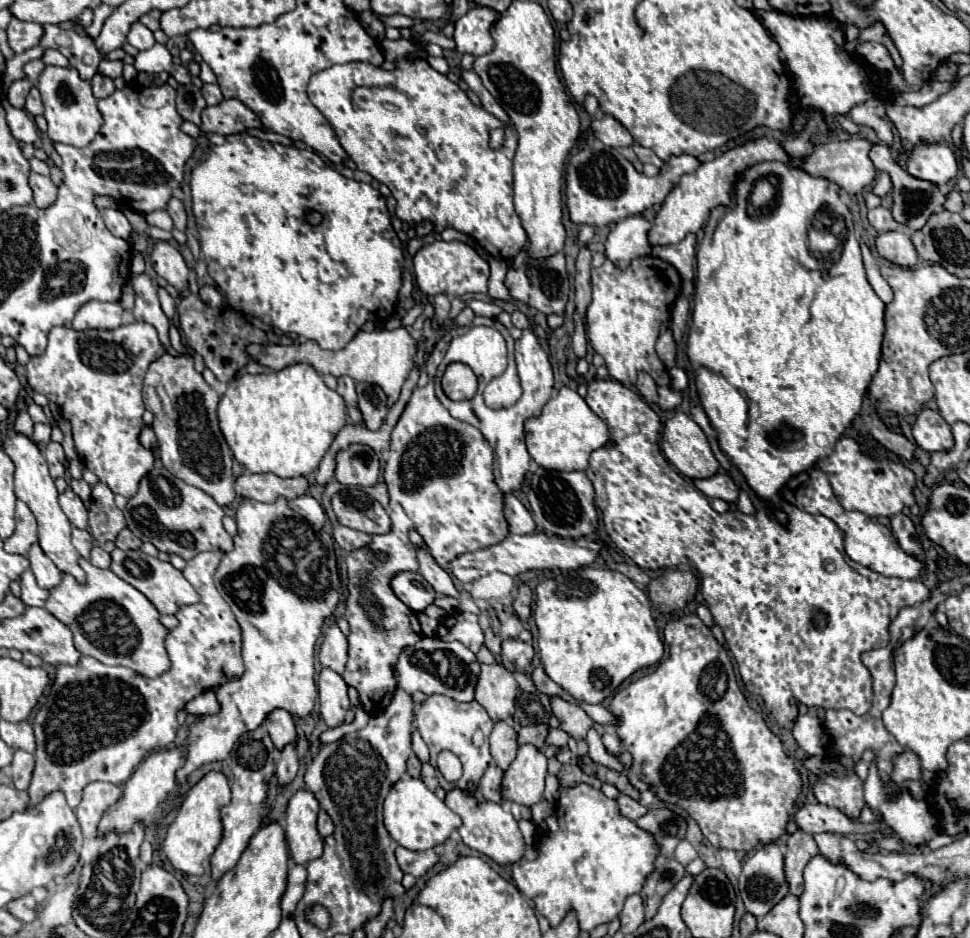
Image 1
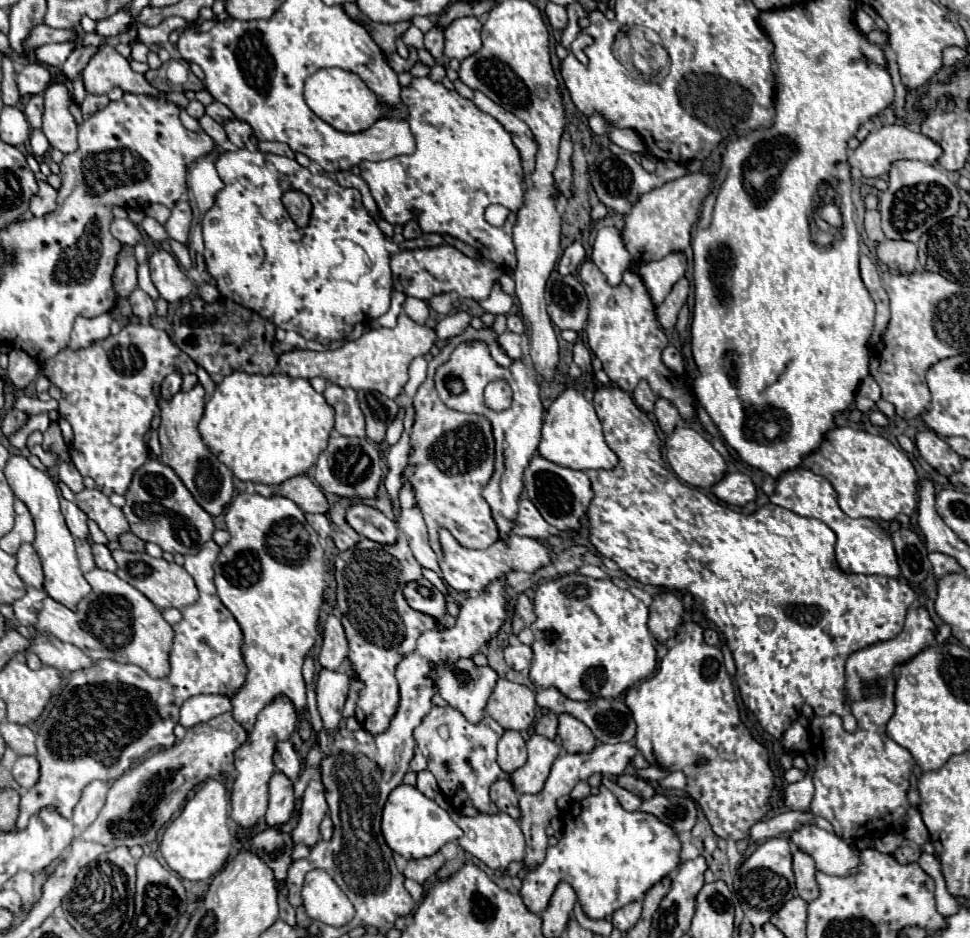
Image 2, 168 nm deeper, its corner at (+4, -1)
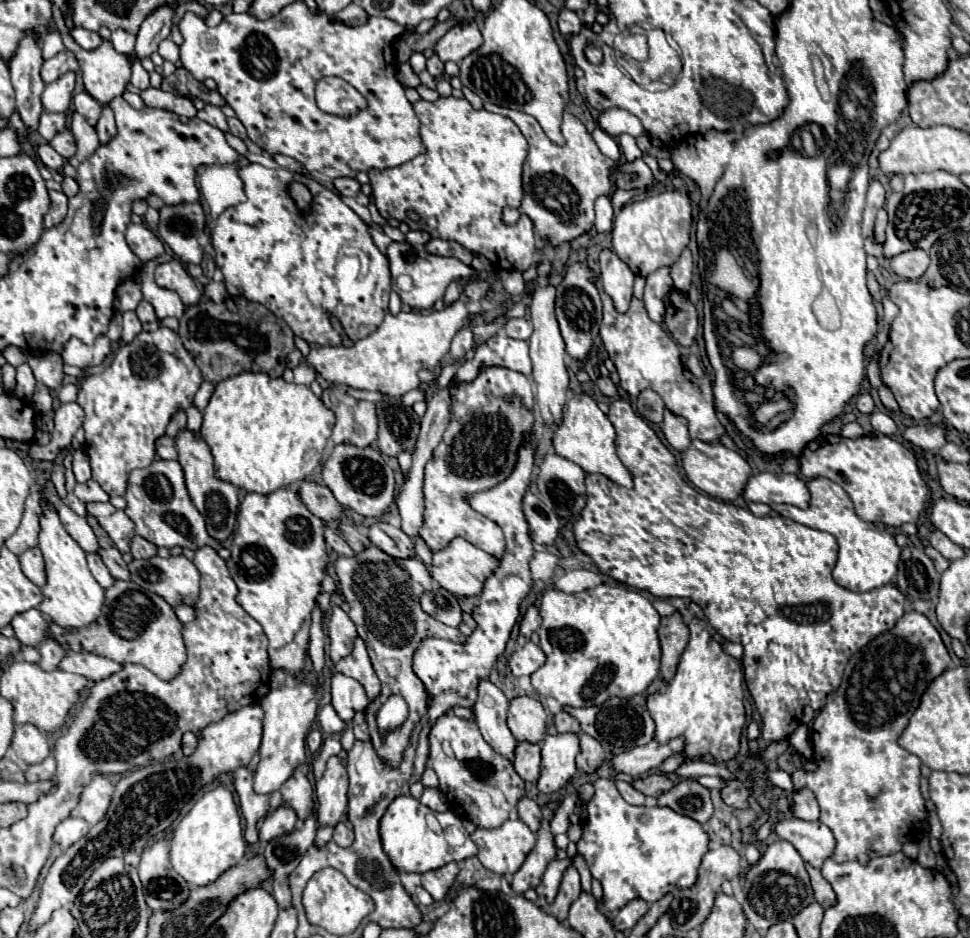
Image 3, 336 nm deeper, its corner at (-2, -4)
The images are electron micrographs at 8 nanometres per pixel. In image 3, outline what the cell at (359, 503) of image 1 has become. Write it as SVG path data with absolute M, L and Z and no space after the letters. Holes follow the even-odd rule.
M374 522L368 528L368 538L374 546L386 552L392 558L412 558L414 556L414 542L396 526L386 522Z

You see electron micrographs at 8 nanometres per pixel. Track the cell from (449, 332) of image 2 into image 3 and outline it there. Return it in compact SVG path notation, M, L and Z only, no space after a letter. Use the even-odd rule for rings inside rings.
M466 326L466 328L462 328L462 330L454 336L452 346L450 346L450 354L452 354L454 358L460 358L460 356L464 356L464 352L468 352L470 348L474 348L474 340L472 340L472 330Z

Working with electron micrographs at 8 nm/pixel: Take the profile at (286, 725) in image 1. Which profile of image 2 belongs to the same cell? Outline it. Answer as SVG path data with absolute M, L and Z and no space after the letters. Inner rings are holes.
M282 741L276 747L274 753L274 765L280 773L284 773L292 783L296 783L298 775L300 775L300 759L292 747L290 741Z

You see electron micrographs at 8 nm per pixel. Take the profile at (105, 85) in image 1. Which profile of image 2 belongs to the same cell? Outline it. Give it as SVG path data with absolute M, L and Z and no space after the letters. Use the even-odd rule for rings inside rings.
M86 95L84 103L82 103L82 113L90 117L96 111L100 111L102 107L106 107L106 103L110 103L110 99L106 95Z

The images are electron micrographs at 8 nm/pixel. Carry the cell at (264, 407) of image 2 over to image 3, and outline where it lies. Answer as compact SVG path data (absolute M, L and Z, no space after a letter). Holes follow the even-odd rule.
M242 372L216 384L204 410L200 436L212 450L214 470L220 480L232 482L246 492L270 494L314 472L334 422L332 410L308 386L288 384L268 374Z

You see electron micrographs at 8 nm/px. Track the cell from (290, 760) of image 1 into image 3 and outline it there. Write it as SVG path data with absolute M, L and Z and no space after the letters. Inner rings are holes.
M280 804L264 818L260 828L260 840L268 842L272 838L278 838L280 834L288 834L296 828L296 824L298 824L296 812L288 804Z

